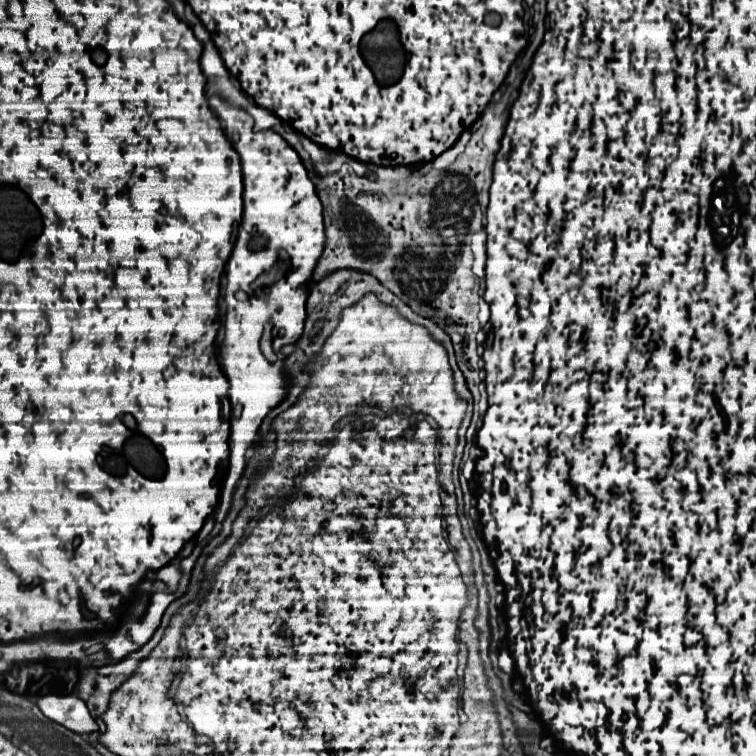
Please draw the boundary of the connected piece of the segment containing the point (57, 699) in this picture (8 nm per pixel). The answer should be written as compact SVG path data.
M46 695L38 699L38 707L48 719L64 725L74 733L98 731L98 725L90 717L88 707L76 695Z

